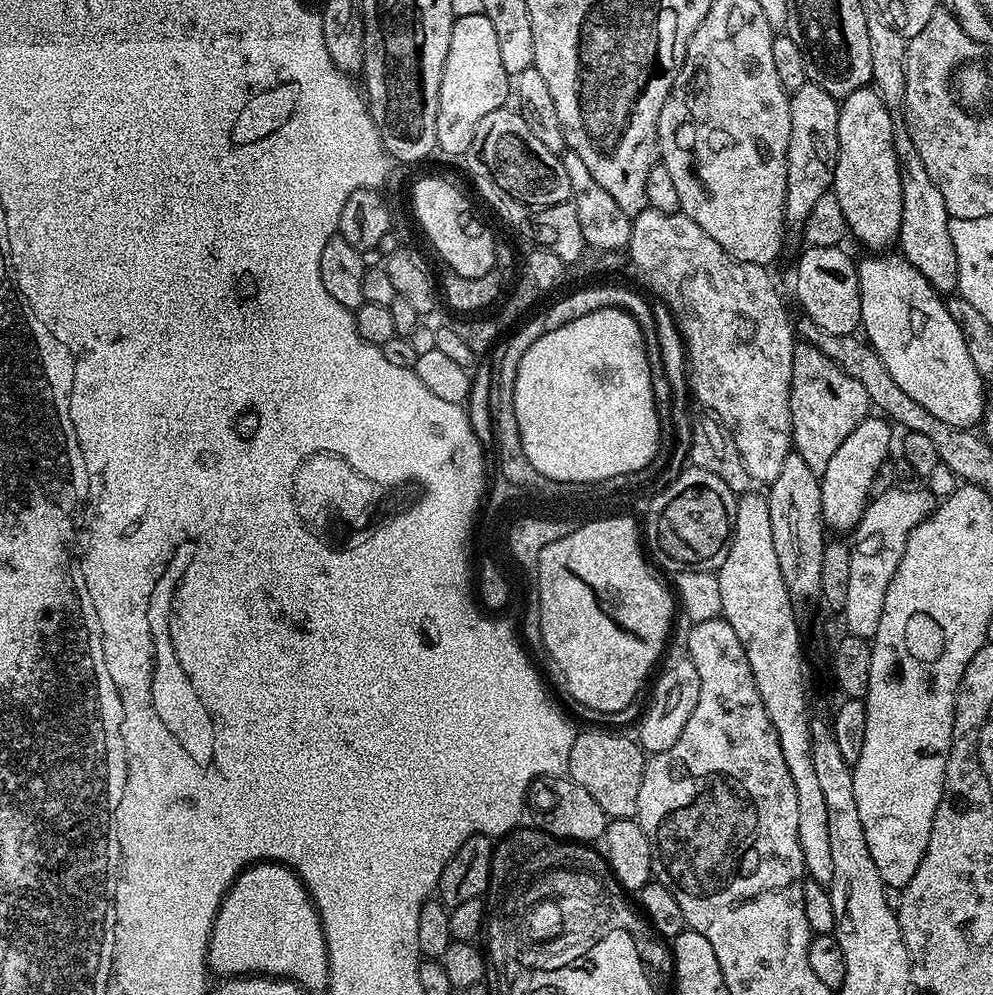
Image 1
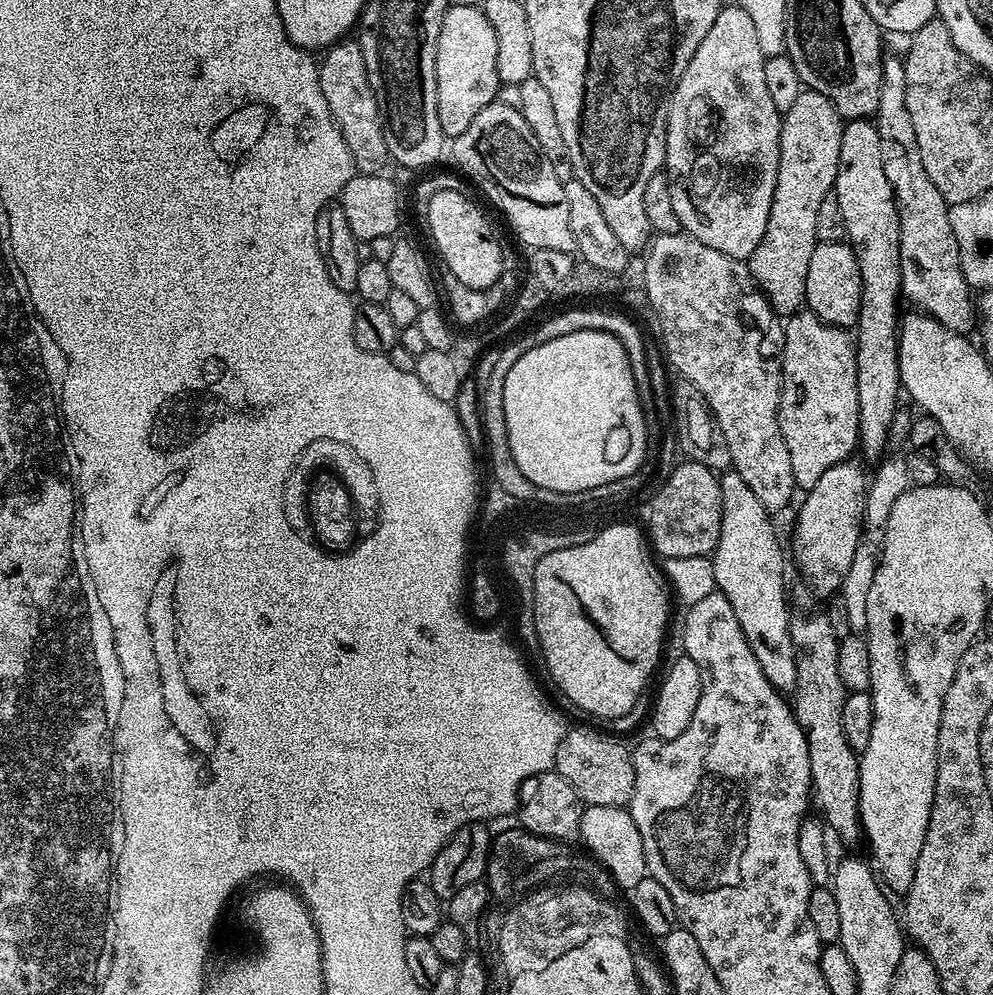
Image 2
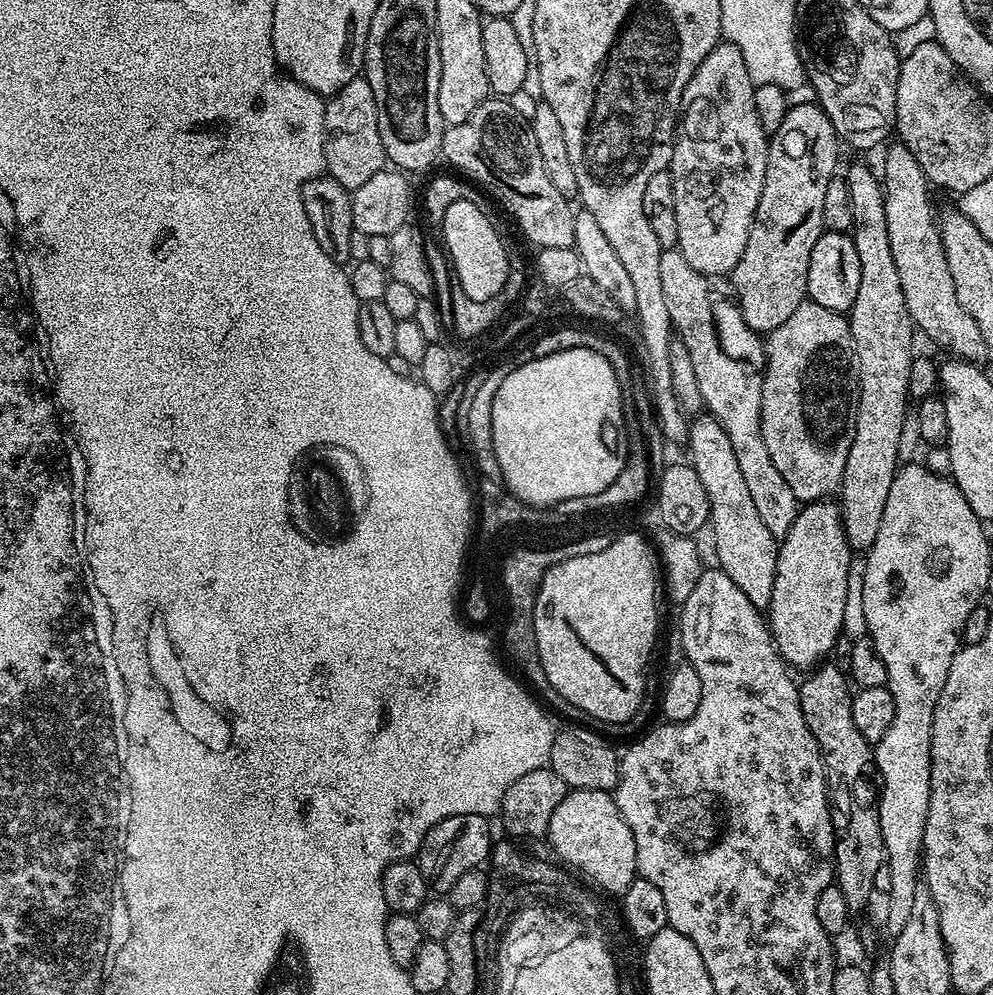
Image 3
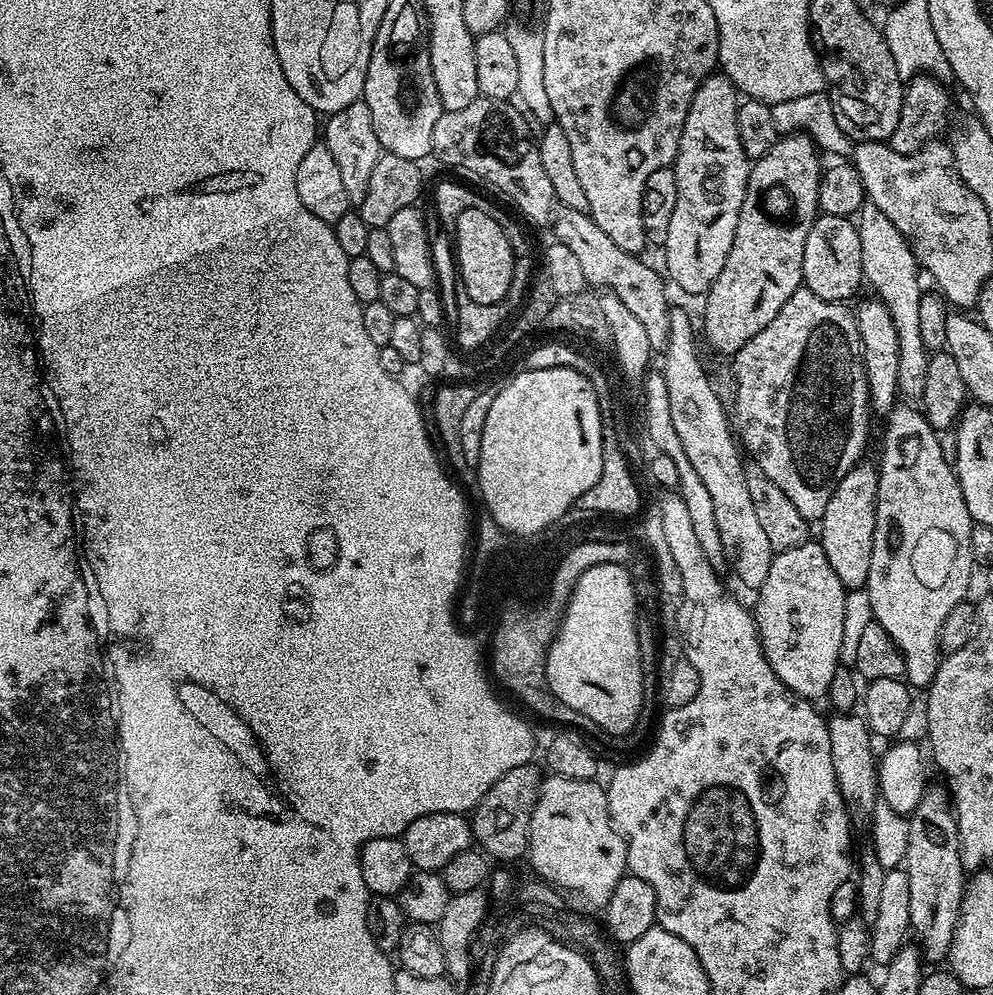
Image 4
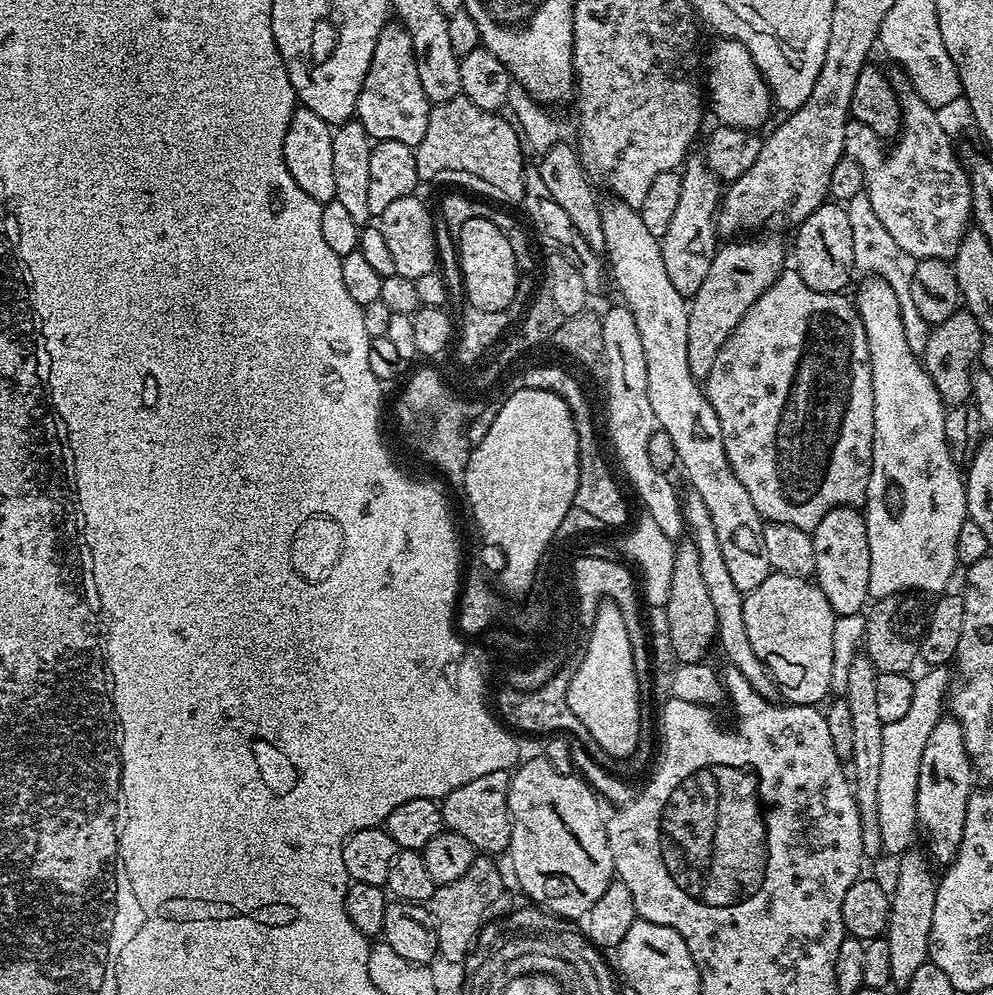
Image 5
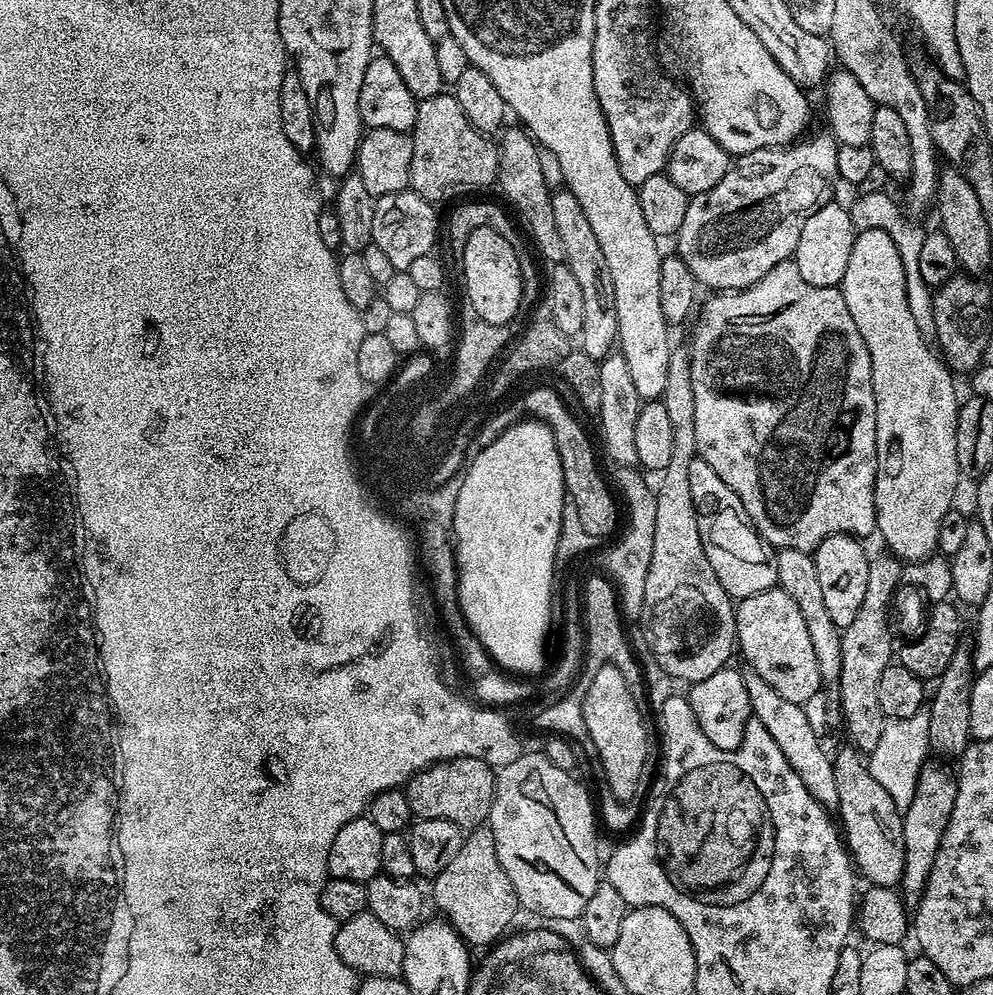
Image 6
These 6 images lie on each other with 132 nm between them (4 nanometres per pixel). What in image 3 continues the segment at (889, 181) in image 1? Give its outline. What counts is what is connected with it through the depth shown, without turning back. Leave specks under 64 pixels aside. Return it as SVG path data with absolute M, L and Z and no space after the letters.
M852 164L846 171L846 179L850 190L850 210L854 210L850 235L854 250L858 250L858 266L862 270L862 278L858 282L858 298L854 298L854 306L847 317L852 331L858 391L854 442L850 442L850 458L846 458L846 470L838 489L838 503L849 546L853 550L867 550L871 548L874 538L878 538L878 526L882 526L882 510L886 510L886 494L890 494L890 482L894 482L901 463L898 442L902 439L902 422L910 410L908 383L914 359L914 325L910 310L906 310L906 294L902 294L902 278L898 278L898 266L894 266L894 254L890 254L890 234L886 234L886 206L881 177L877 173L875 176L864 164Z

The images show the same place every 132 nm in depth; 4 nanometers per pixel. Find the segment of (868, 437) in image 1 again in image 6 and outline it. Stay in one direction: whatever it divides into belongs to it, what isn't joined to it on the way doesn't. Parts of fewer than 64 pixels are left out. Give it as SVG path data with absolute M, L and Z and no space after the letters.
M778 586L766 590L762 594L754 594L750 598L739 601L736 609L736 643L739 655L744 655L744 664L751 666L755 672L762 674L782 698L790 698L795 704L805 704L810 697L821 691L822 681L818 674L818 657L814 655L814 642L810 642L810 633L806 630L806 622L802 619L802 610L798 610L798 602L790 598Z

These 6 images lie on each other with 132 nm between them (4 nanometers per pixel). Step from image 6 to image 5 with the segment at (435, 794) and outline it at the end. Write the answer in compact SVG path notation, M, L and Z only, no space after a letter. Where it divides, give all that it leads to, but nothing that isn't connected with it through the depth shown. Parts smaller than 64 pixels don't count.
M494 770L494 774L482 774L482 778L474 778L474 782L458 786L458 790L450 790L450 794L446 794L440 804L445 829L462 834L466 842L474 845L477 853L507 853L512 837L512 815L508 809L511 781L512 777L508 772Z

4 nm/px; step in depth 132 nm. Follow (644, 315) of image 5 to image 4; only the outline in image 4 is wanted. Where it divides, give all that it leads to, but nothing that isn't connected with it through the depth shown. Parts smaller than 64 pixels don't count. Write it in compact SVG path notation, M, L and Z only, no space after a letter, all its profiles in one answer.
M670 311L670 338L662 359L674 430L678 430L678 438L682 438L686 455L714 502L714 518L718 521L718 534L722 534L727 567L732 567L733 574L746 587L758 590L766 582L766 574L770 574L774 553L762 525L758 523L758 513L754 510L750 486L744 473L746 464L740 461L742 448L730 427L726 404L724 408L711 378L704 373L704 364L696 353L696 340L692 337L692 320L684 312Z

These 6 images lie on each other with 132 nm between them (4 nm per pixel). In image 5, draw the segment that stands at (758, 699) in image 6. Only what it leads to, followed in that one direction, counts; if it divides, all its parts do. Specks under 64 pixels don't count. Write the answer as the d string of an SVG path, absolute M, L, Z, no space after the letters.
M689 489L683 495L682 503L687 531L690 533L692 544L698 550L702 582L710 590L710 603L714 606L718 648L720 644L721 650L728 658L727 663L731 667L737 668L742 674L742 678L746 678L746 682L750 682L750 686L754 686L758 690L758 694L762 694L767 700L776 700L778 685L768 673L768 667L762 662L762 658L758 658L758 654L754 654L754 646L751 644L749 636L746 635L746 618L743 617L745 593L740 592L738 586L734 586L730 569L726 566L726 558L722 558L722 545L718 543L718 533L714 530L714 522L710 519L710 510L707 509L702 496L693 489Z

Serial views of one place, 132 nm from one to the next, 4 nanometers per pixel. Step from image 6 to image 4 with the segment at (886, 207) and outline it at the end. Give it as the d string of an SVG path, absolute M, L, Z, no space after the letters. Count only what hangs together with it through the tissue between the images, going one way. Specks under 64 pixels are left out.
M870 202L860 208L856 229L862 242L862 270L864 280L872 283L875 295L890 310L894 318L894 330L898 330L898 386L899 395L905 401L919 401L922 390L926 387L926 366L930 355L922 342L922 333L918 326L918 302L922 295L918 273L918 261L912 252L912 245L907 238Z

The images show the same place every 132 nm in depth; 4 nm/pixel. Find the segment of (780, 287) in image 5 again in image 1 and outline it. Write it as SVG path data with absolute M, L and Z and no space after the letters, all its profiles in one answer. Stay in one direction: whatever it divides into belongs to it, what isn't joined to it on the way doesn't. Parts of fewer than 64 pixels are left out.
M807 342L797 343L794 350L794 366L792 367L792 385L790 386L790 414L792 415L792 447L795 455L810 466L818 474L826 470L830 458L838 451L838 446L846 442L846 437L870 414L870 405L866 390L862 390L862 382L850 378L822 350Z

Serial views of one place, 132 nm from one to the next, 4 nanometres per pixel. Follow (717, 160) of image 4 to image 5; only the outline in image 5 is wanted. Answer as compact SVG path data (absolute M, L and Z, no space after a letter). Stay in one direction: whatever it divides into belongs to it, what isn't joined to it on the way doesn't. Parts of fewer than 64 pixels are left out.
M689 155L682 168L682 195L678 198L676 214L670 221L670 230L666 230L660 240L662 262L666 266L666 274L670 274L670 283L678 294L686 298L691 298L698 286L702 286L706 274L710 274L710 262L716 256L718 247L714 217L720 207L721 195L721 181L709 170L705 157Z

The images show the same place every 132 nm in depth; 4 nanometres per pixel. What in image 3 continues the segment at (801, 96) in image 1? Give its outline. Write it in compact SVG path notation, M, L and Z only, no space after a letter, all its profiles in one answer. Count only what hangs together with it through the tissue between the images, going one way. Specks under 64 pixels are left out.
M819 103L796 104L788 109L782 126L771 133L768 141L766 158L766 182L762 182L762 198L758 198L758 210L750 226L750 238L738 266L730 274L731 291L739 307L746 326L756 332L767 334L773 332L800 304L805 303L808 294L808 271L810 270L810 250L818 242L820 233L825 231L822 218L822 202L826 198L826 186L830 186L833 176L837 175L836 155L842 149L841 141L836 135L830 118L819 106Z

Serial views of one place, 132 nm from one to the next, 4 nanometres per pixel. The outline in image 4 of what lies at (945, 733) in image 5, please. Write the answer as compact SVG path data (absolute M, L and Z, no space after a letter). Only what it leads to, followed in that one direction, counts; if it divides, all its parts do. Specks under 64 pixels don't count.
M925 787L918 806L907 817L910 846L906 846L902 865L902 871L910 878L910 932L923 959L928 962L943 961L947 957L956 922L960 919L960 903L964 901L966 887L956 815L952 812L947 787L939 787Z

